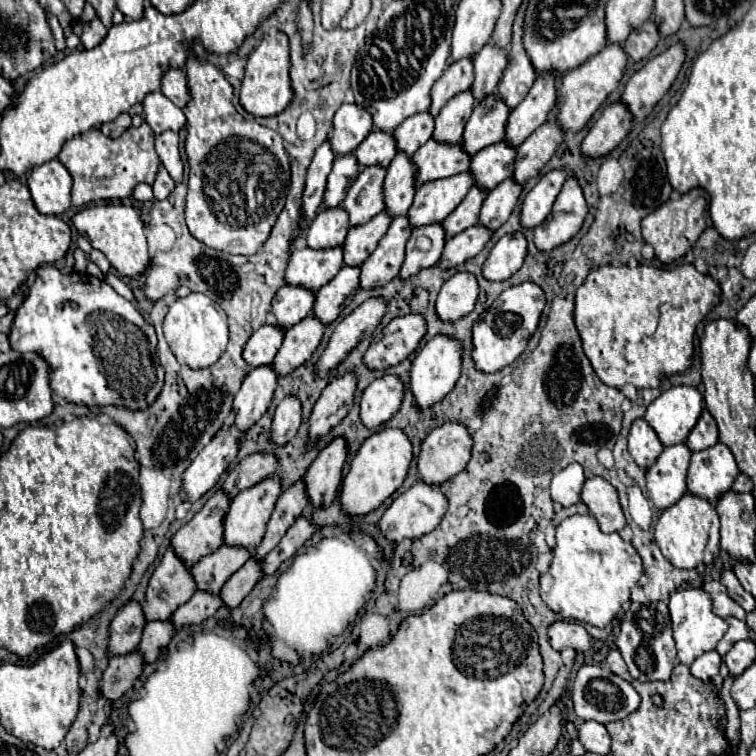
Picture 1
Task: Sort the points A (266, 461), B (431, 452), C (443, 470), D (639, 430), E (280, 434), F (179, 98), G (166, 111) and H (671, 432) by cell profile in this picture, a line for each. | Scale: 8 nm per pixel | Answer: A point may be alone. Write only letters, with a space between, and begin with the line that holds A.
A
B C
D
E
F
G
H

